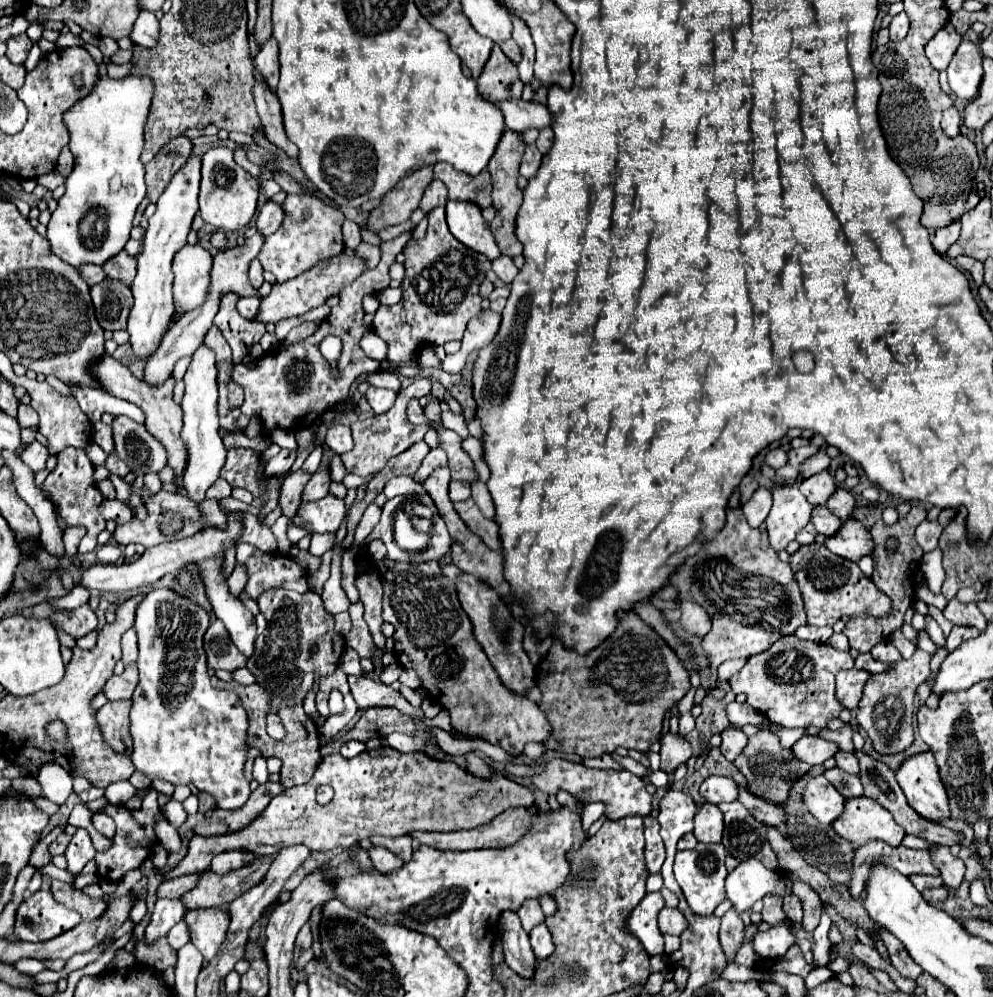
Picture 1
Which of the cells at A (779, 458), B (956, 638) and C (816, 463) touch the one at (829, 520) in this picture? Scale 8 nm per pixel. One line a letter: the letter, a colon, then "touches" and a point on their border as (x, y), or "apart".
A: apart
B: apart
C: apart

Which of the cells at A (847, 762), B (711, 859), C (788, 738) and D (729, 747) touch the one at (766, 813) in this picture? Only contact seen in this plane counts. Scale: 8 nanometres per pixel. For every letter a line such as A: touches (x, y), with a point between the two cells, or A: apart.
A: apart
B: apart
C: apart
D: apart

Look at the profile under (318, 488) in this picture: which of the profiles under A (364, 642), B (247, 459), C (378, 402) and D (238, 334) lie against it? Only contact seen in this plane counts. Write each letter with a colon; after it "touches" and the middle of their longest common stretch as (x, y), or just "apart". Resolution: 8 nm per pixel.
A: apart
B: apart
C: apart
D: apart

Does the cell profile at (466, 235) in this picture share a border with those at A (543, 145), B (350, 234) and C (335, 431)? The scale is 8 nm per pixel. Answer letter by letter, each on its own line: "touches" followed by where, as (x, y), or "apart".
A: apart
B: apart
C: apart

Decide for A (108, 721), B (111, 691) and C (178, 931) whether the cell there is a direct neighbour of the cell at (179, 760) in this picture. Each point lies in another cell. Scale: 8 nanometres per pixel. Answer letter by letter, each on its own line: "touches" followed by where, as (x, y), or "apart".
A: touches (129, 727)
B: touches (138, 679)
C: apart

